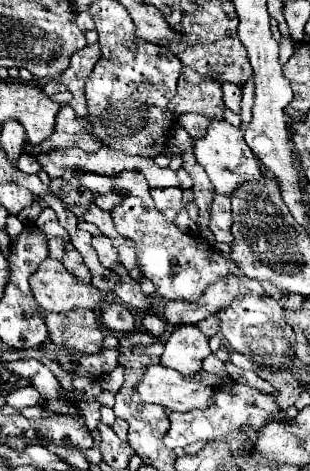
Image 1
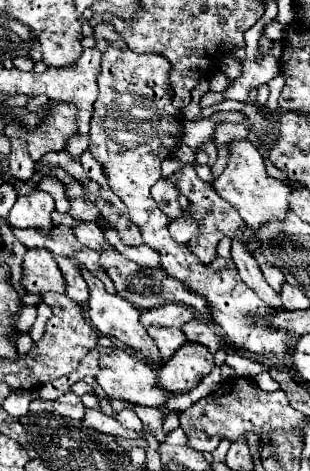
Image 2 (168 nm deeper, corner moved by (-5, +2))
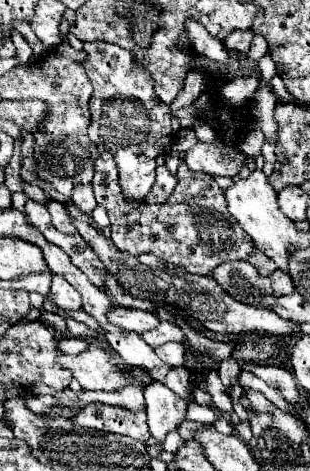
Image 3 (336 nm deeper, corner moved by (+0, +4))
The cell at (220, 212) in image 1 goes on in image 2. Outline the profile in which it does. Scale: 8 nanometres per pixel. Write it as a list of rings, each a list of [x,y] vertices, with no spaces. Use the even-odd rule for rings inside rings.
[[[232,239],[232,261],[236,263],[236,269],[242,277],[242,281],[270,307],[276,307],[278,311],[282,311],[282,301],[280,295],[264,281],[260,265],[256,265],[256,259],[252,257],[252,251],[248,249],[248,245],[244,245],[244,241],[240,239]]]

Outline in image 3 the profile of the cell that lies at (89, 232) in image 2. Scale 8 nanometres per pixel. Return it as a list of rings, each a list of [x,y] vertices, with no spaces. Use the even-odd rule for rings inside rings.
[[[47,201],[45,203],[47,205],[47,211],[51,213],[51,217],[53,217],[53,225],[59,229],[59,231],[63,231],[63,233],[67,233],[67,235],[71,235],[71,233],[75,233],[75,227],[71,225],[71,217],[67,215],[67,209],[61,205],[61,203],[57,203],[57,201]]]

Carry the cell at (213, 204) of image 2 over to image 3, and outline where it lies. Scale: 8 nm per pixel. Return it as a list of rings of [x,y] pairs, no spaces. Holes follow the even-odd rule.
[[[103,149],[101,157],[95,161],[95,177],[91,185],[97,203],[107,209],[111,239],[121,251],[131,255],[153,253],[165,263],[175,263],[197,275],[209,275],[215,267],[219,267],[219,263],[237,259],[251,263],[261,275],[269,275],[277,269],[263,251],[253,247],[251,237],[239,229],[235,219],[231,219],[223,199],[223,189],[215,183],[215,179],[205,173],[193,173],[185,163],[177,169],[177,187],[171,201],[161,205],[143,203],[139,207],[129,206],[119,189],[119,173],[113,155],[107,149]]]

